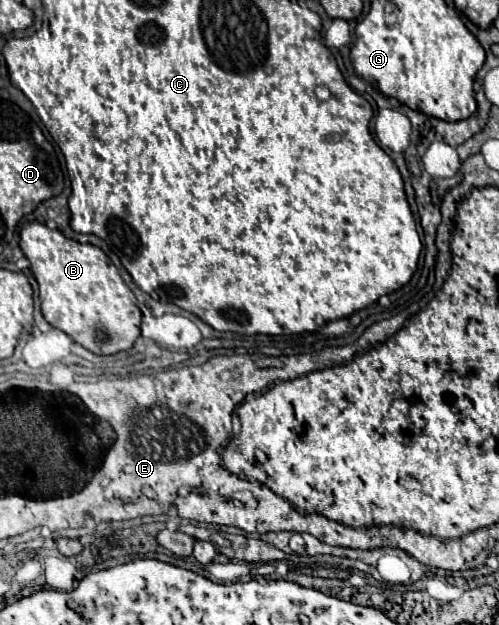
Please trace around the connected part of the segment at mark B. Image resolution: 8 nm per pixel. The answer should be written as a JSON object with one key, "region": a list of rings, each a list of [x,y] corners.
{"region":[[[27,221],[21,227],[21,241],[19,247],[23,249],[25,257],[31,261],[31,271],[39,283],[39,301],[41,313],[53,327],[71,335],[71,339],[95,355],[113,355],[119,351],[127,351],[141,335],[141,311],[137,307],[137,299],[131,289],[121,279],[117,267],[111,259],[95,245],[77,243],[67,239],[61,231],[53,231],[39,221]]]}

